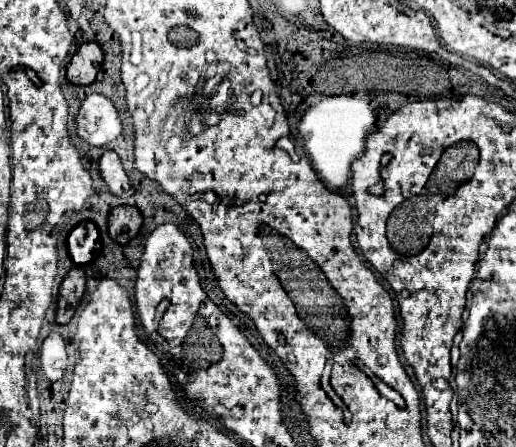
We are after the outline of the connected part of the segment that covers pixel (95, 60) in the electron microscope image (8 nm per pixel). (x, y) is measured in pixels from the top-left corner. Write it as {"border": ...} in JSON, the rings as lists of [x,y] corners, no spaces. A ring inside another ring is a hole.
{"border":[[[87,41],[73,55],[67,65],[67,79],[75,85],[91,85],[97,79],[97,73],[103,63],[103,49],[95,41]]]}

